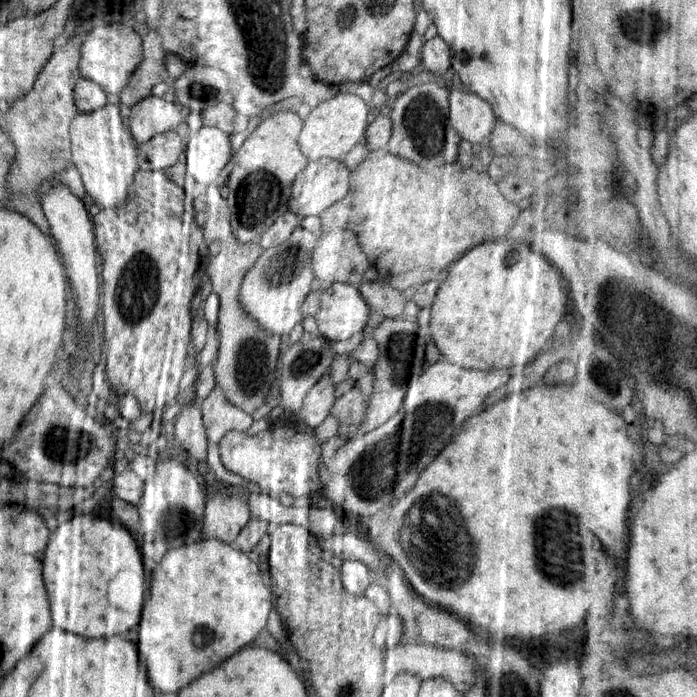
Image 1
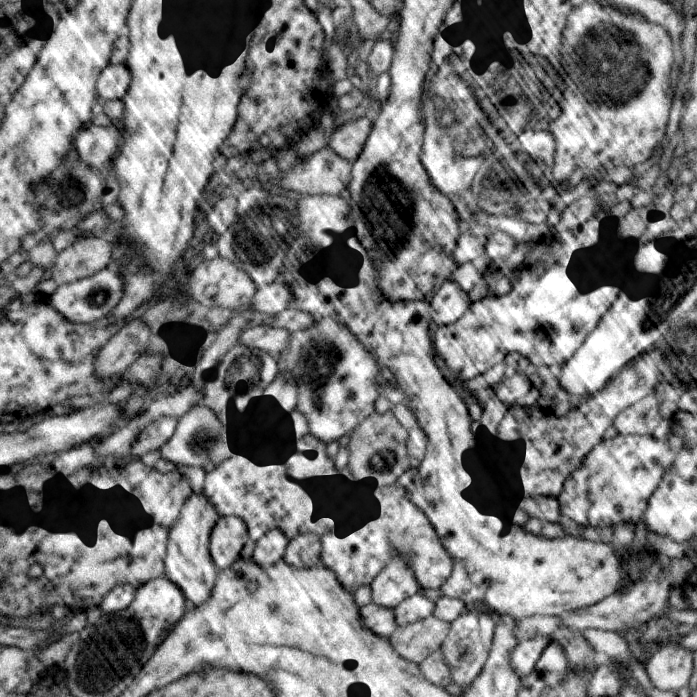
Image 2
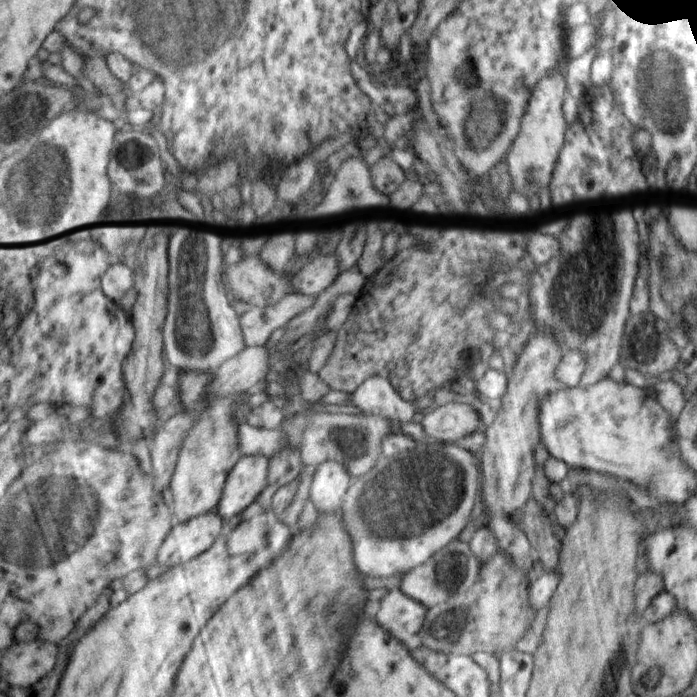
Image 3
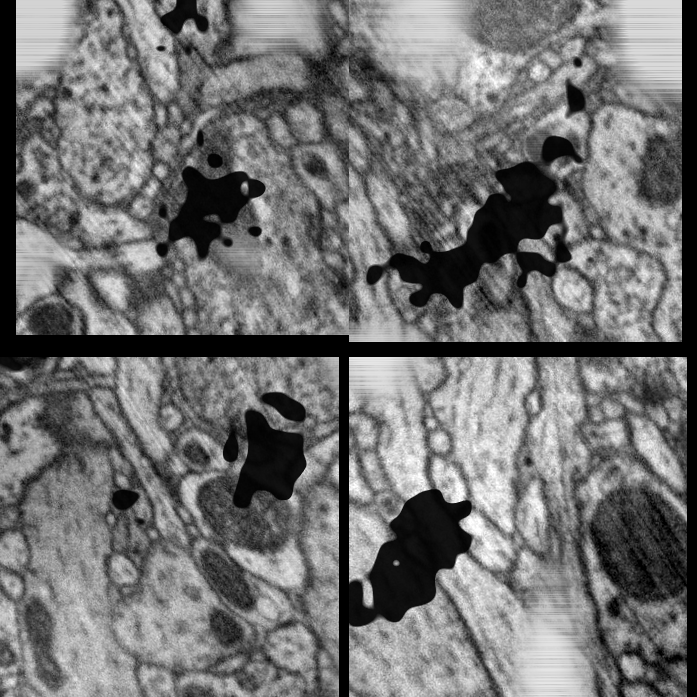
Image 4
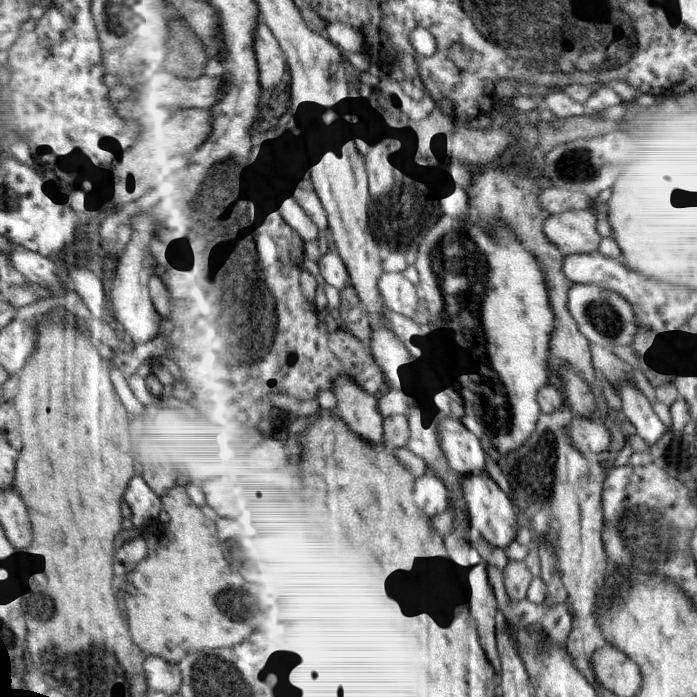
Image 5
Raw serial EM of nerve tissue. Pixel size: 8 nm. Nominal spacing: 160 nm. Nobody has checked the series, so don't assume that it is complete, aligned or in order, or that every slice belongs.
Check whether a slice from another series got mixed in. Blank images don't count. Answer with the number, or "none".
1

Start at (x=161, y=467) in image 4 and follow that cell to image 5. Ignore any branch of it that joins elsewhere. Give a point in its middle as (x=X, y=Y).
(x=130, y=300)

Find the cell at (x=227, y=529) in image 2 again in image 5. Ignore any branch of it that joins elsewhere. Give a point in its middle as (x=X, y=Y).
(x=462, y=451)

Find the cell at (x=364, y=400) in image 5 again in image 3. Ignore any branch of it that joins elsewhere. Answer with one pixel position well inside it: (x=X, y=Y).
(x=329, y=484)

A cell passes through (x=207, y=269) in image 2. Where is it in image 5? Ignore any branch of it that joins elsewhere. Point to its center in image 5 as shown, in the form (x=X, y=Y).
(x=398, y=292)

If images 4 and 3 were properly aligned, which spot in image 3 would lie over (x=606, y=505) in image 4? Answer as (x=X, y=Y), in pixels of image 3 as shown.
(x=81, y=491)

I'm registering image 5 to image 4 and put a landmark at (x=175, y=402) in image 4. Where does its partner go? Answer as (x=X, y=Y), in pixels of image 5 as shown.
(x=192, y=394)

